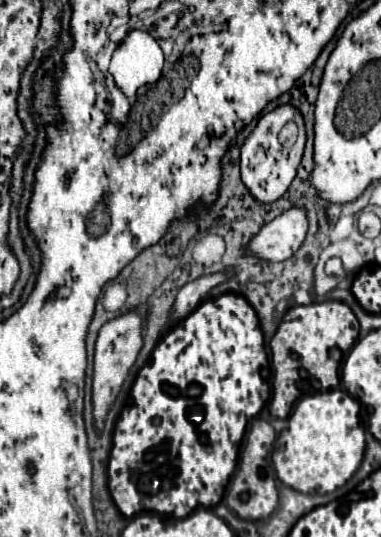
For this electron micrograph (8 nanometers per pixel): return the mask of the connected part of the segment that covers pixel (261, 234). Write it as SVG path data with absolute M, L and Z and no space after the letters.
M294 206L264 224L246 244L246 252L266 262L284 262L302 246L306 230L306 212Z

